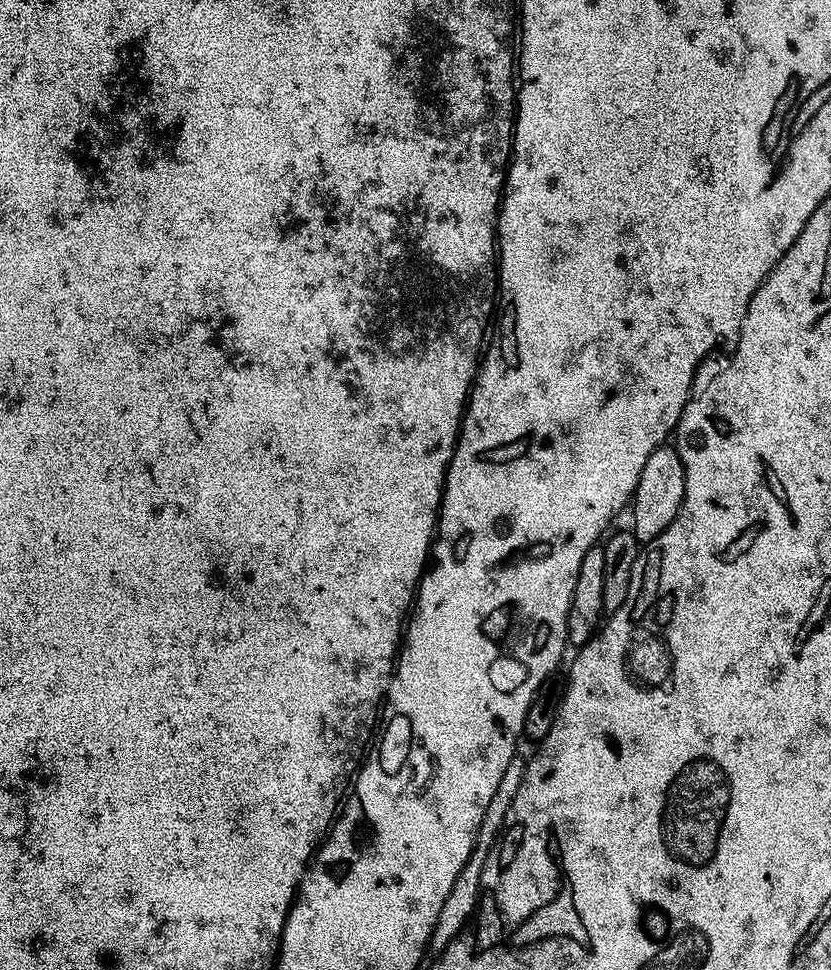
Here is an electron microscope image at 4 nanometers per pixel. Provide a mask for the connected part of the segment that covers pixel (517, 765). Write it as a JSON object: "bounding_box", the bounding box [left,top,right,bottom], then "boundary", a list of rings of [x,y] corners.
{"bounding_box":[429,754,525,954],"boundary":[[[520,754],[512,759],[510,766],[506,766],[506,774],[502,774],[502,782],[498,782],[498,790],[494,794],[490,806],[486,806],[486,814],[480,823],[481,829],[484,830],[481,830],[476,835],[476,844],[472,848],[470,858],[466,862],[466,866],[462,868],[461,874],[458,874],[457,881],[450,888],[450,894],[446,896],[446,900],[442,904],[442,911],[438,914],[438,921],[435,922],[435,930],[432,931],[431,942],[429,944],[429,951],[431,953],[439,954],[443,952],[454,937],[459,936],[467,927],[466,922],[476,908],[478,896],[482,894],[483,884],[481,882],[481,875],[484,873],[488,856],[494,851],[494,845],[498,840],[497,833],[495,831],[493,833],[488,832],[488,828],[496,828],[495,830],[503,829],[504,819],[510,810],[510,802],[514,802],[514,794],[518,794],[518,786],[522,786],[525,767],[525,757]]]}

